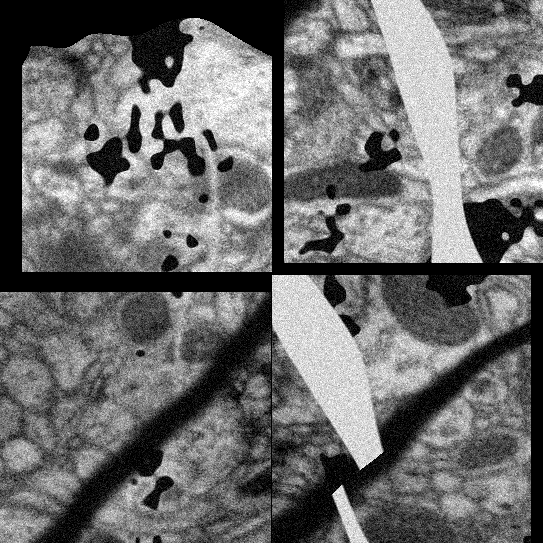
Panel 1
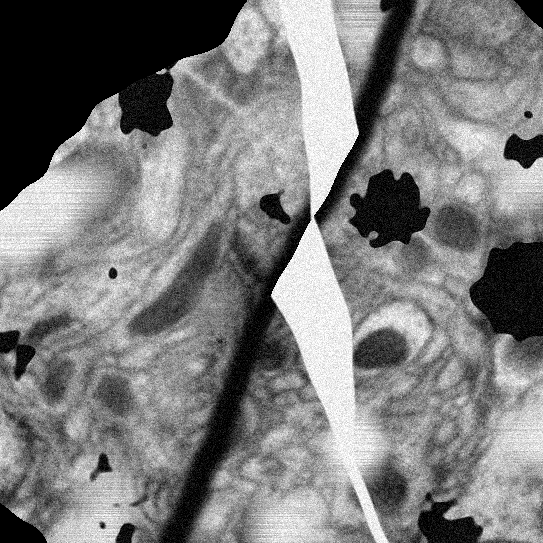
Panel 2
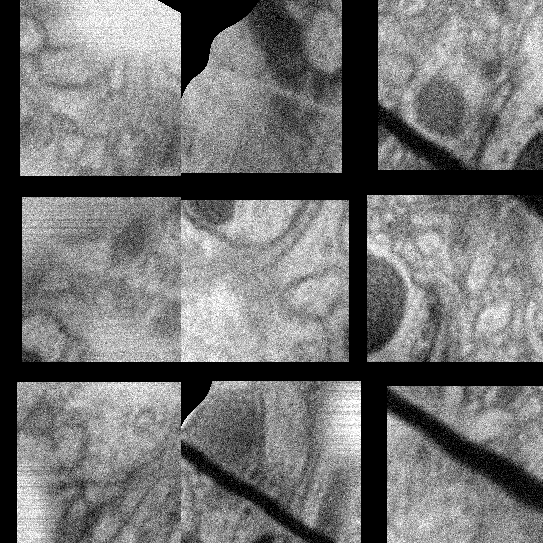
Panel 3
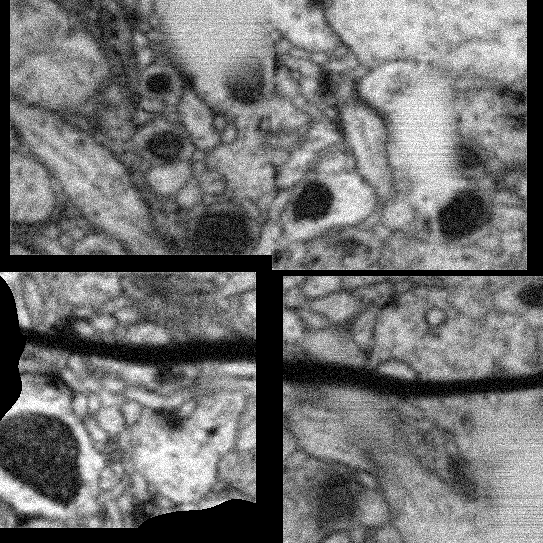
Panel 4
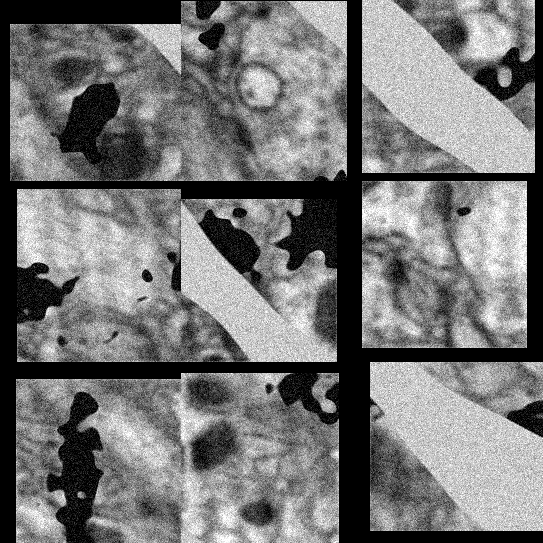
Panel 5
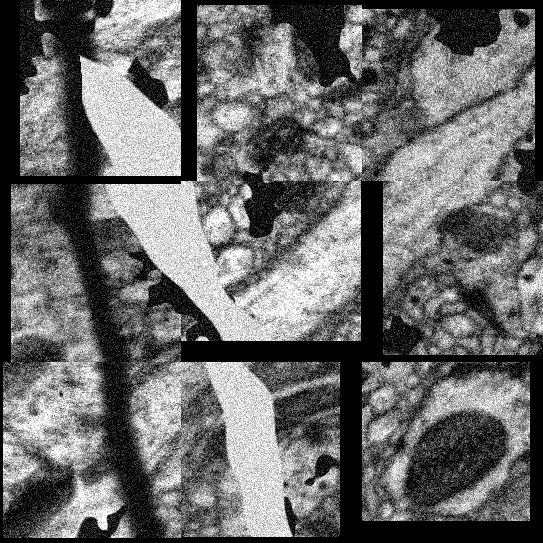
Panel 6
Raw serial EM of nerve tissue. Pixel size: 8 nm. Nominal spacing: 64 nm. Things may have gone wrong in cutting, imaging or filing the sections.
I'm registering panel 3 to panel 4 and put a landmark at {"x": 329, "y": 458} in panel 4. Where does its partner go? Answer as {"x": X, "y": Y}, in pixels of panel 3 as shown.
{"x": 261, "y": 448}

